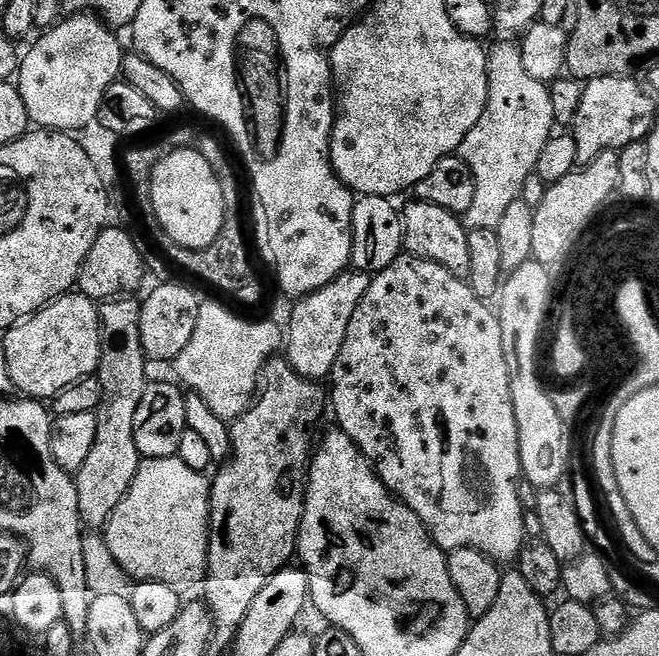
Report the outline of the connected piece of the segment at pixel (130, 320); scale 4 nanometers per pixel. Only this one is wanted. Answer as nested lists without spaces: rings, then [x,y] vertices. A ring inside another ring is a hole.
[[[124,294],[119,298],[105,300],[100,309],[100,367],[94,375],[102,382],[102,402],[97,406],[95,414],[98,418],[98,438],[94,438],[94,446],[83,464],[82,470],[75,473],[78,490],[78,510],[80,519],[89,529],[100,530],[107,525],[114,510],[124,501],[134,478],[140,469],[142,459],[138,446],[134,442],[134,414],[138,414],[138,406],[142,406],[142,394],[148,388],[150,377],[148,367],[150,361],[142,350],[142,334],[140,333],[140,305],[135,295]]]

